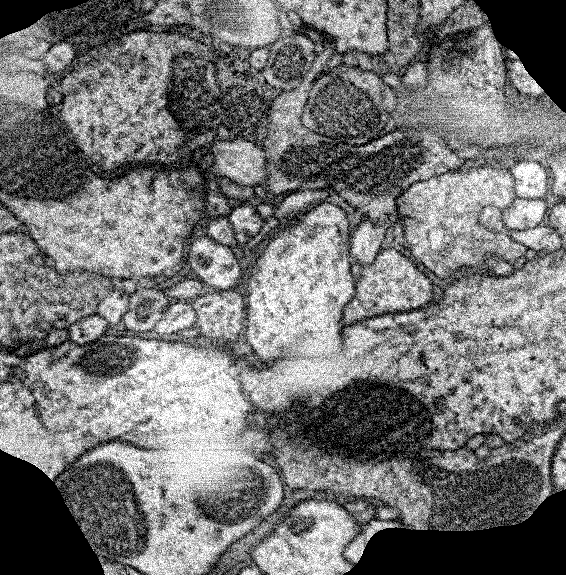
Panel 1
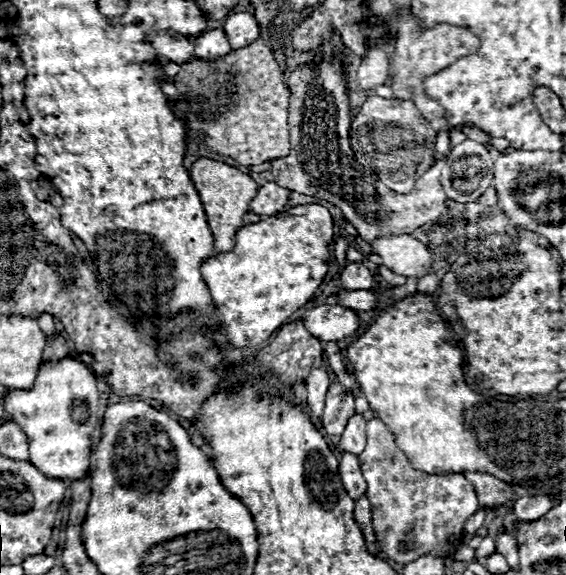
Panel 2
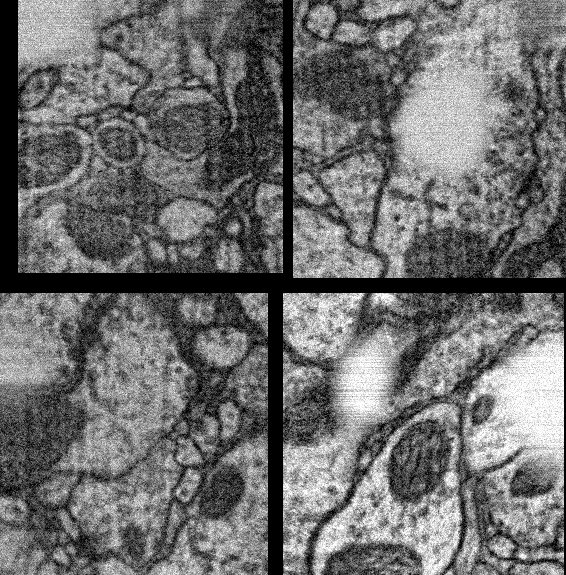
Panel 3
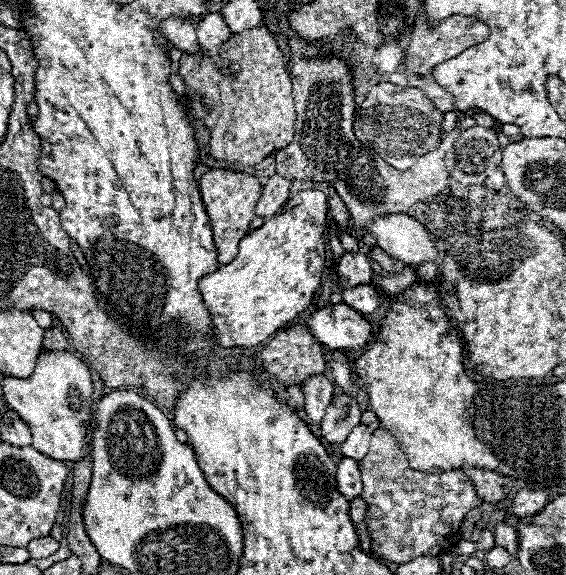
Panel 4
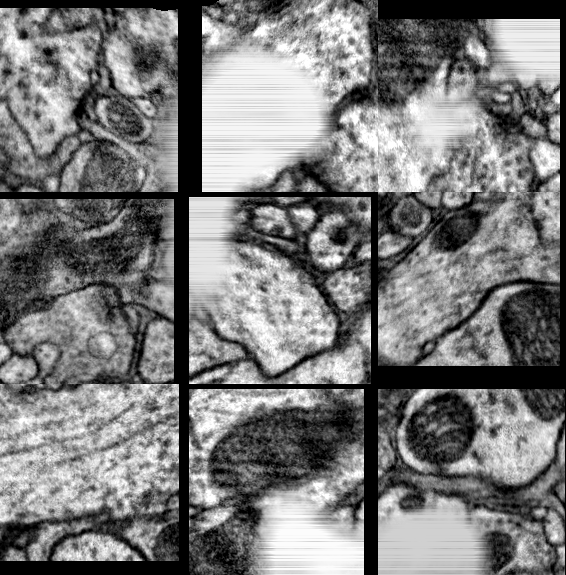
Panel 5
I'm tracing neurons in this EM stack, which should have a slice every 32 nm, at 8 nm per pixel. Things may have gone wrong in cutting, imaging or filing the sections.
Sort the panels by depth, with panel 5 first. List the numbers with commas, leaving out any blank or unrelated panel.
5, 1, 4, 2, 3

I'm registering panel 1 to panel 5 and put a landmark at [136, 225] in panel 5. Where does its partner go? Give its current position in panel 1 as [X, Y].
[341, 166]

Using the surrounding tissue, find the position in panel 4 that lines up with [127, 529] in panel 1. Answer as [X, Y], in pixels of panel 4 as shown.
[156, 549]

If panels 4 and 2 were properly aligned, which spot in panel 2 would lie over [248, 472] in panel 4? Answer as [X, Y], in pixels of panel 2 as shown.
[262, 473]

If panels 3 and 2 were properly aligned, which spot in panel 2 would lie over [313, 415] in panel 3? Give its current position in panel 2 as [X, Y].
[256, 397]

